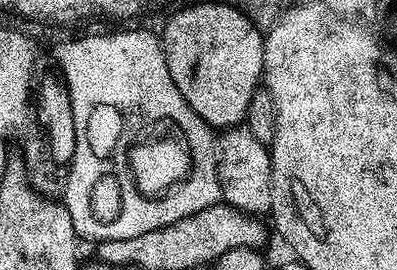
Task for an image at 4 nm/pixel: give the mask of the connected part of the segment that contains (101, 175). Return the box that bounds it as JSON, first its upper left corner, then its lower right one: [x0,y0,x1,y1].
[58,30,222,244]

